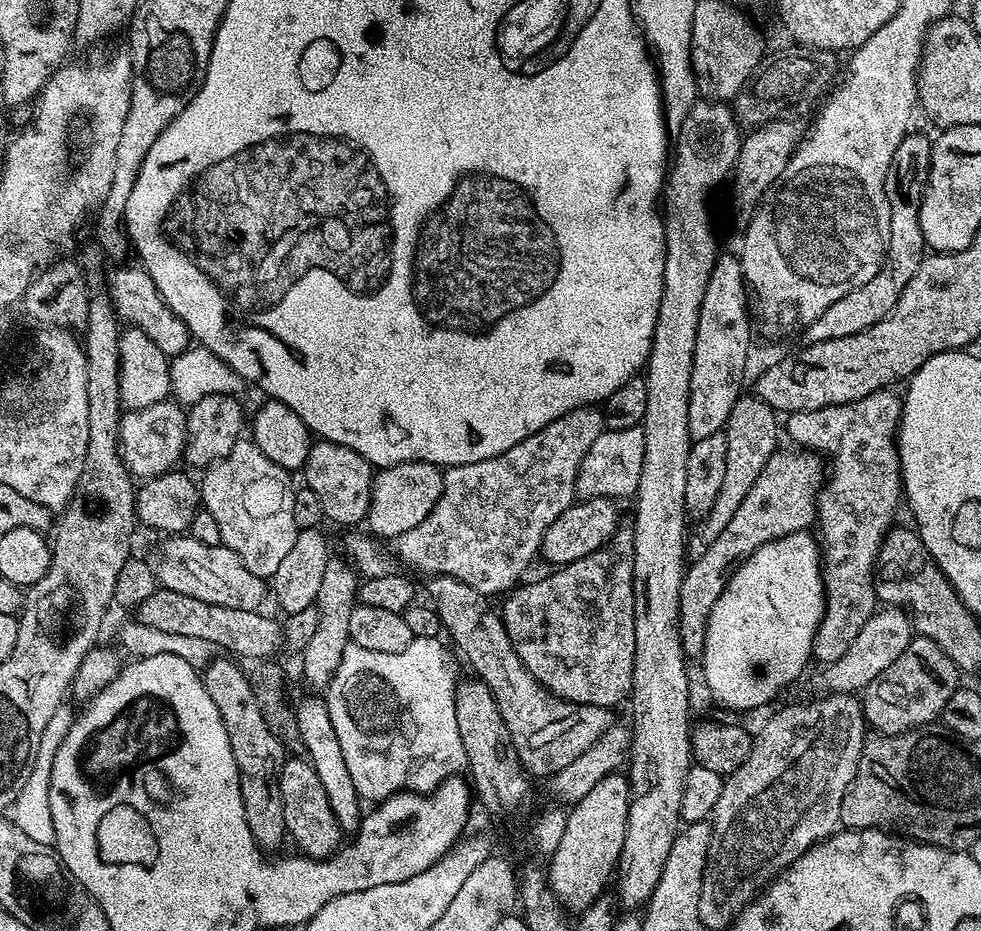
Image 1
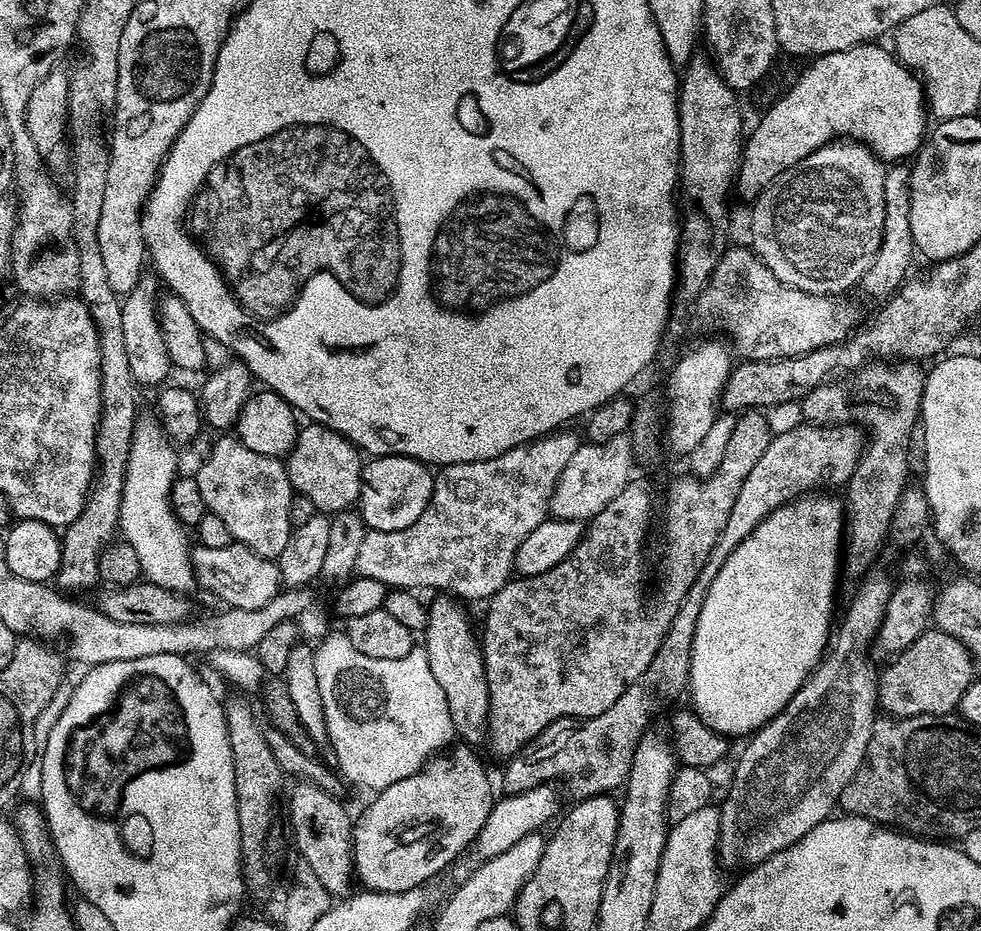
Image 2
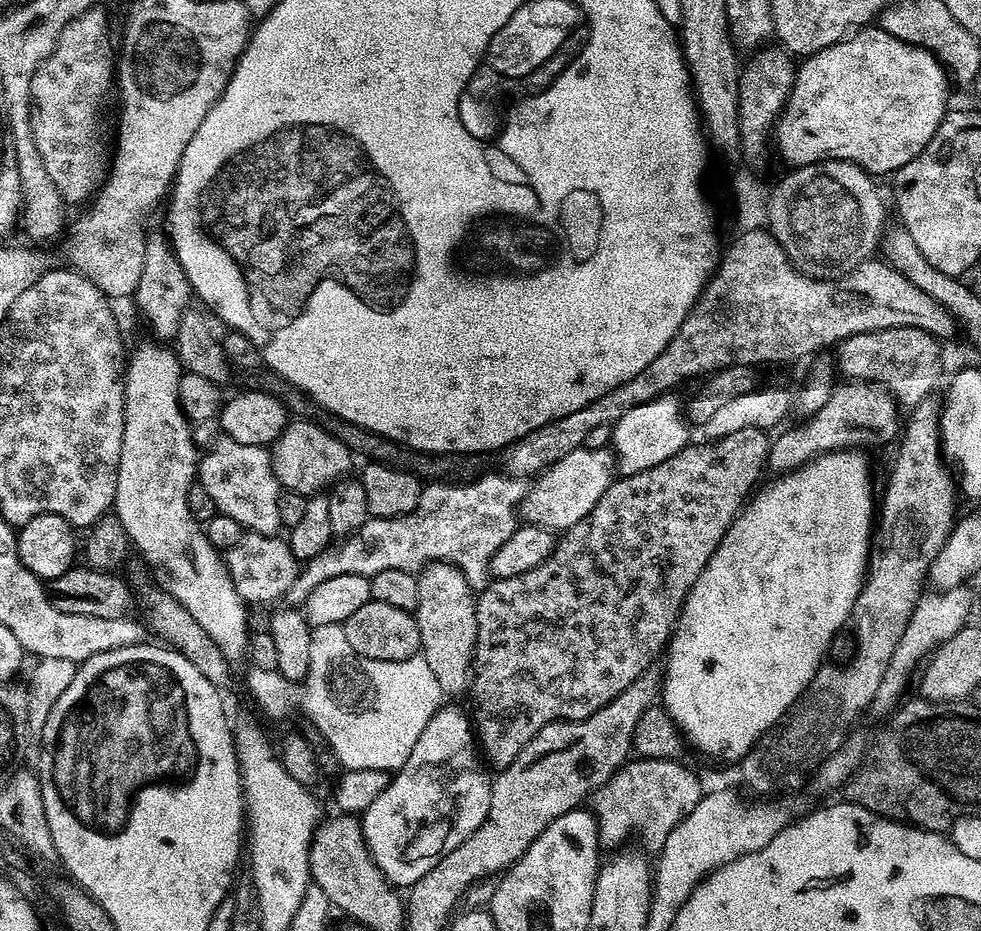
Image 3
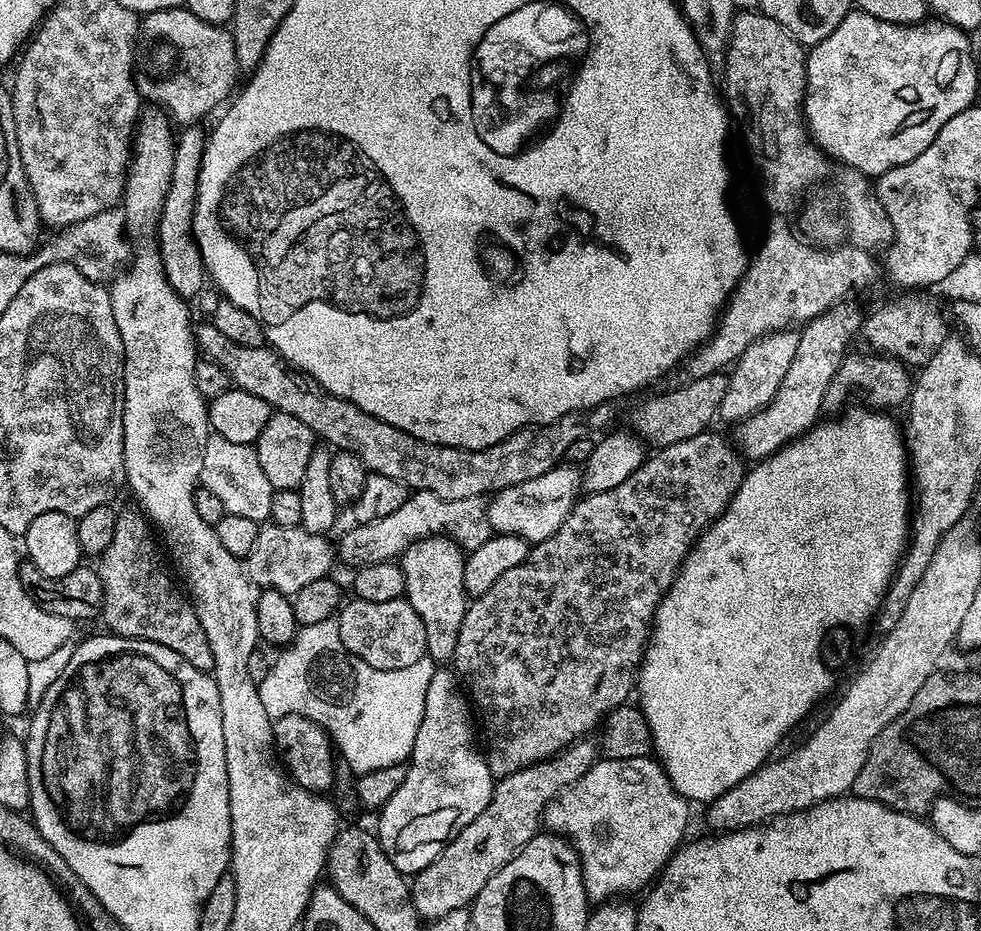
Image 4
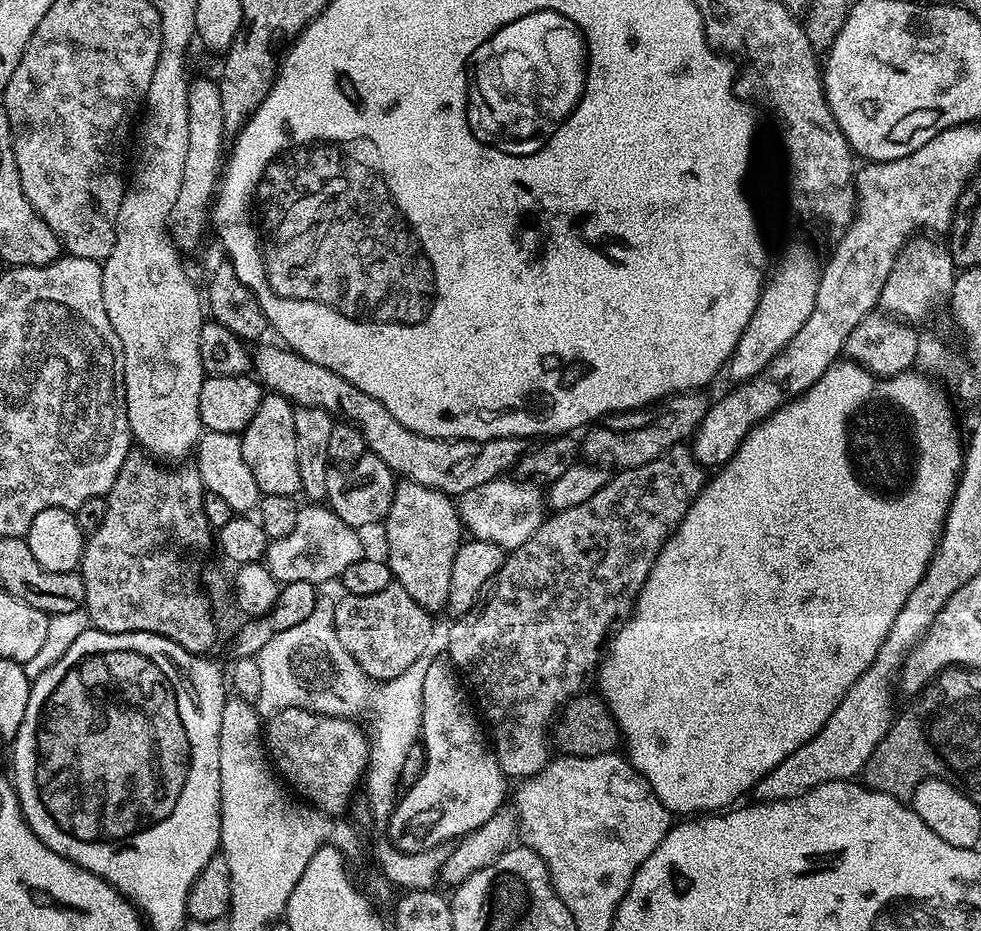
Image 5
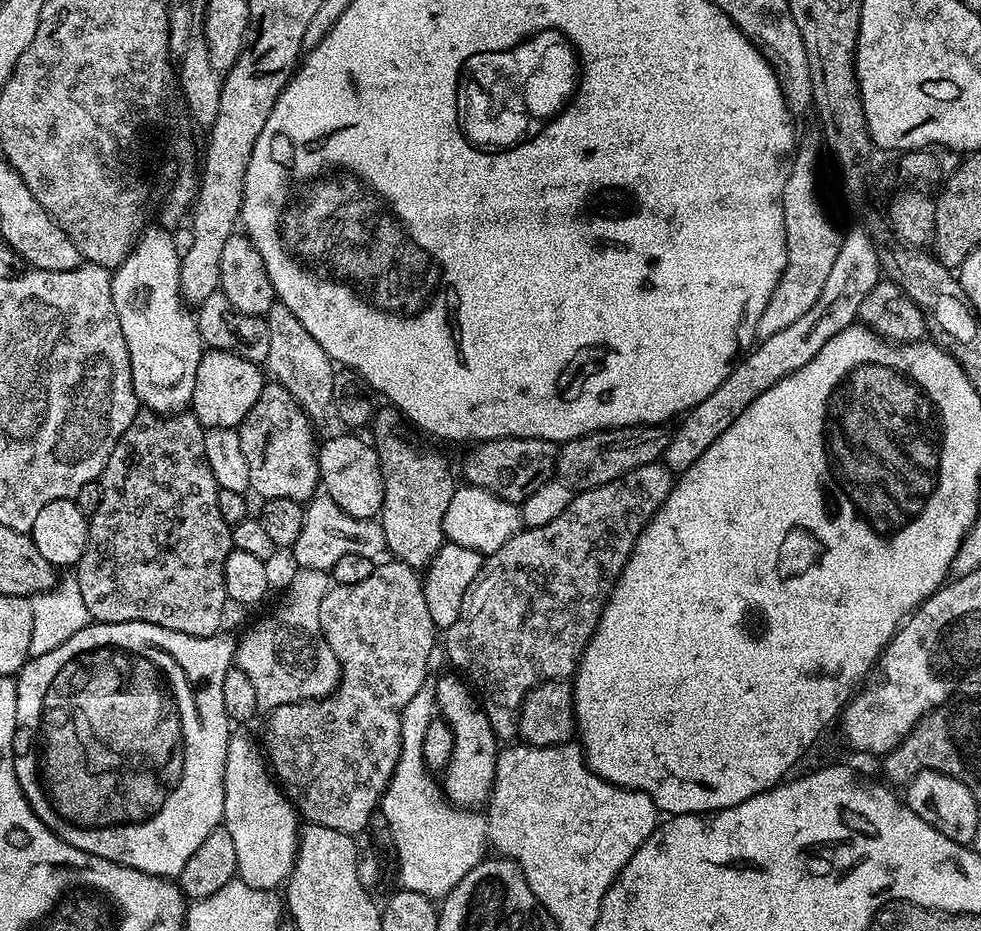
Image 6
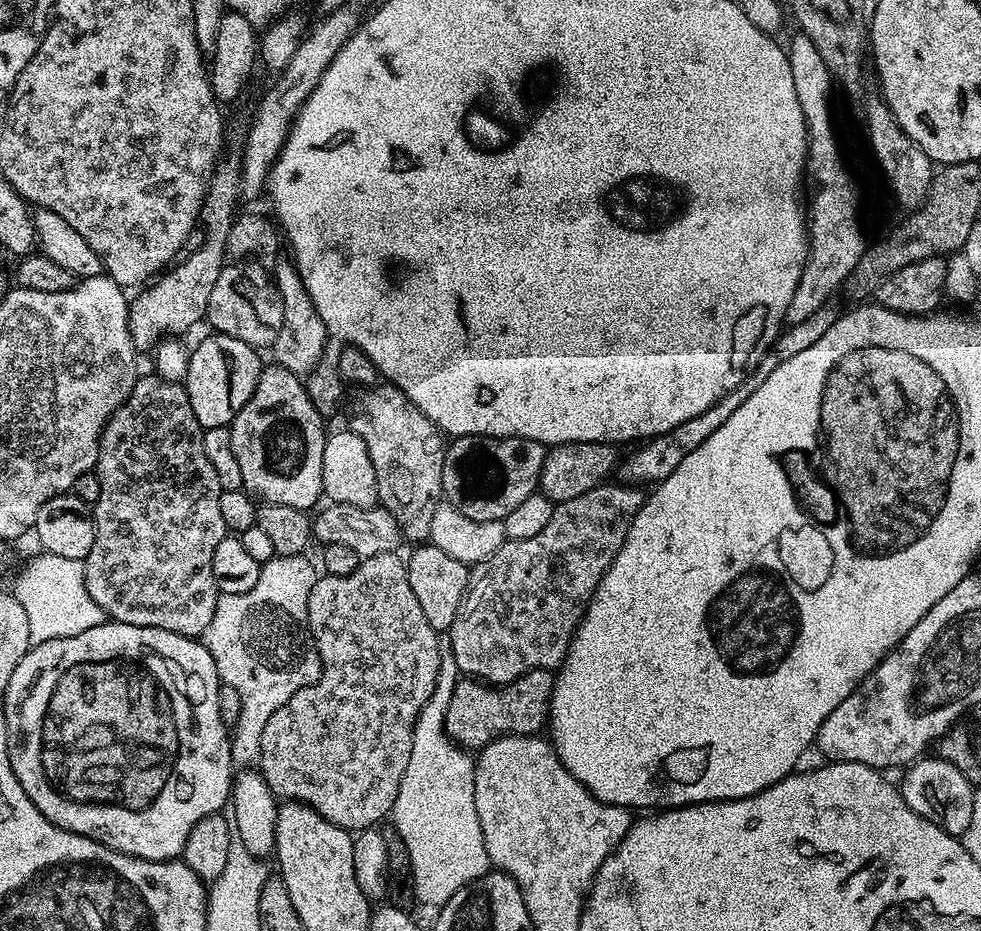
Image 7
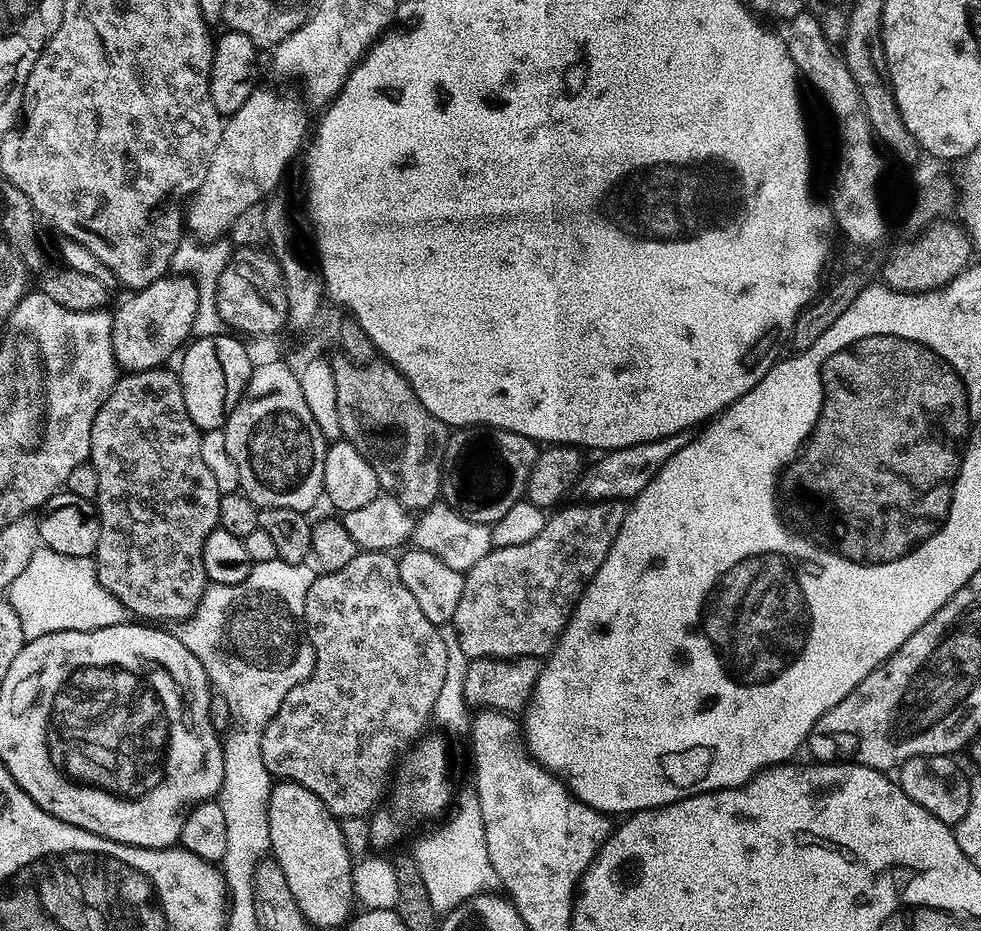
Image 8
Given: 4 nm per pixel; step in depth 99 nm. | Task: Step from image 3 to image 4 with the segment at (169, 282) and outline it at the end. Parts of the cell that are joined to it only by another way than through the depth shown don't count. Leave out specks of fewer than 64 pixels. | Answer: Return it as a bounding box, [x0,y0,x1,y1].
[156,126,206,298]

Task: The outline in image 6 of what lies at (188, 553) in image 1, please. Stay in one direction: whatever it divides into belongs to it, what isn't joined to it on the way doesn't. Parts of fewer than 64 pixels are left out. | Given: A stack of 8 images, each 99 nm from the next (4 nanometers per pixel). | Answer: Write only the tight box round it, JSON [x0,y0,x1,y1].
[290,494,386,572]

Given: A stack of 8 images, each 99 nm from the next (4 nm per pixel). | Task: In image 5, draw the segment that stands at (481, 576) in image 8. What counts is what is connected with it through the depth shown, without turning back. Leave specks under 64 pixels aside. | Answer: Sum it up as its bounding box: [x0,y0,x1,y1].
[446,446,706,778]

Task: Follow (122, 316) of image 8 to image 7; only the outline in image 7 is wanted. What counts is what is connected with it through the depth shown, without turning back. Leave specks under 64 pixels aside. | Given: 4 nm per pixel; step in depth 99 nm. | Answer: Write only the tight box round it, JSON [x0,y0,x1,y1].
[128,171,242,351]

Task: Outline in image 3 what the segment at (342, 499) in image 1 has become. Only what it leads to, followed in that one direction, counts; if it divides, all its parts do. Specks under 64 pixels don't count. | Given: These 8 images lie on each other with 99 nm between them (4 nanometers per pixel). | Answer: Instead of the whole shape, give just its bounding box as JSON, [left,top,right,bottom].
[271,419,354,498]

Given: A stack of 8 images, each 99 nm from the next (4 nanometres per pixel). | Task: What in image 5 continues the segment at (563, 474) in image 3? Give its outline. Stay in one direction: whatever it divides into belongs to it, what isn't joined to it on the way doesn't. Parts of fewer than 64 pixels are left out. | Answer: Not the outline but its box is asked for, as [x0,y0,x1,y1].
[458,478,546,550]

